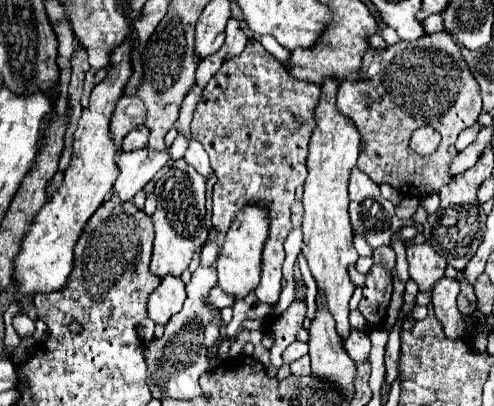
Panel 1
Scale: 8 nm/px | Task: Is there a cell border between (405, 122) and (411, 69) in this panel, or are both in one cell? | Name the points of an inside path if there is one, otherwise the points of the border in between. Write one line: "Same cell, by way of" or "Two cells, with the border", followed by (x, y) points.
Same cell, by way of (410, 96)

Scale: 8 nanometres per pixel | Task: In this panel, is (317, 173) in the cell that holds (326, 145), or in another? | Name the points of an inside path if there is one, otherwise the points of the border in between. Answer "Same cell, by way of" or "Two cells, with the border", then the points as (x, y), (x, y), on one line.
Same cell, by way of (332, 162)

